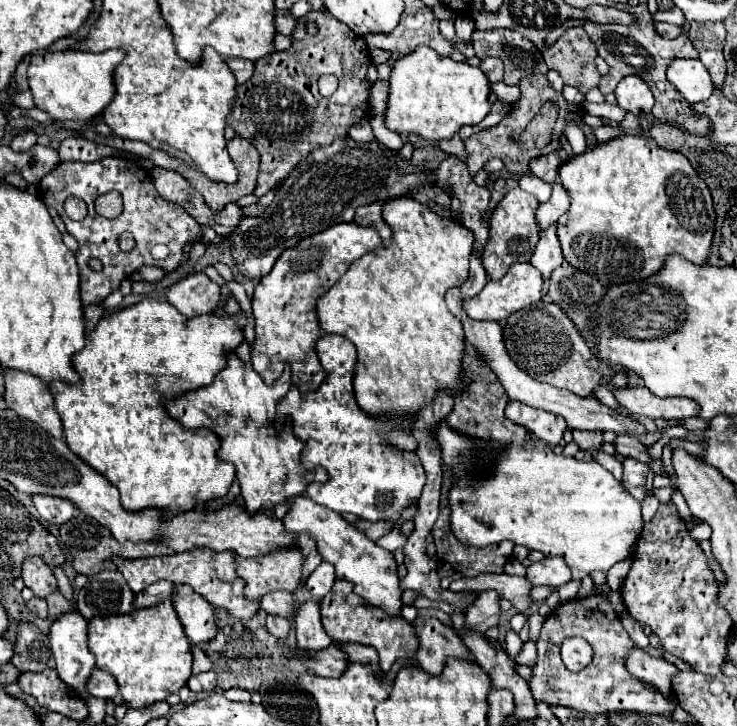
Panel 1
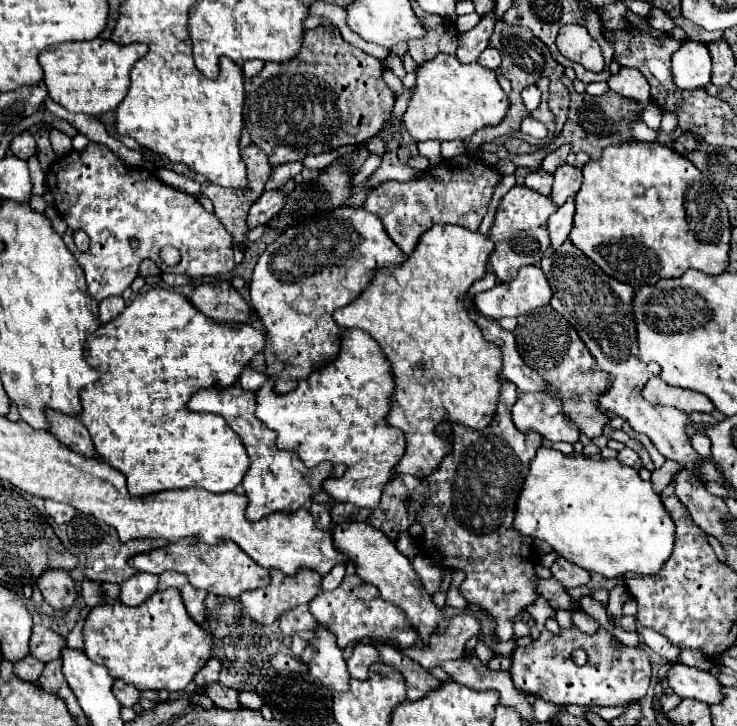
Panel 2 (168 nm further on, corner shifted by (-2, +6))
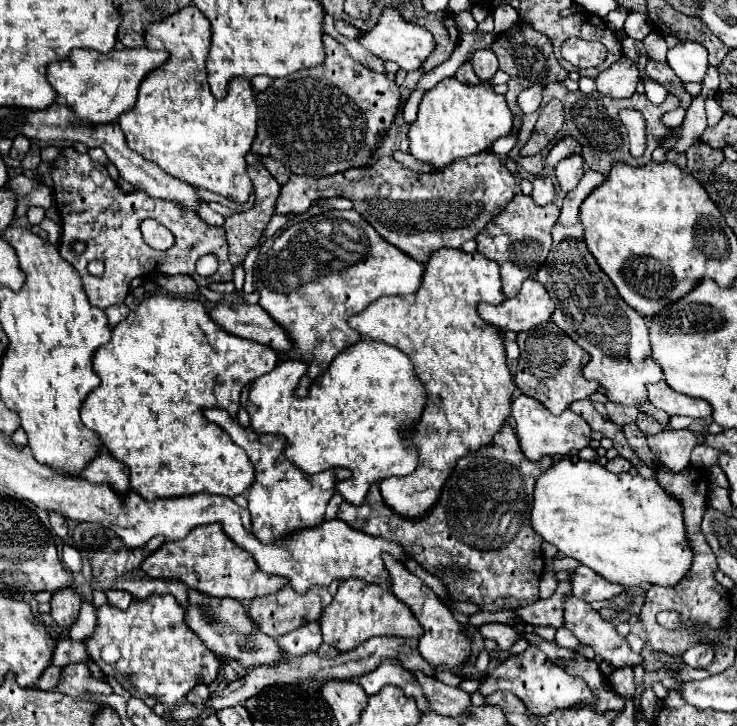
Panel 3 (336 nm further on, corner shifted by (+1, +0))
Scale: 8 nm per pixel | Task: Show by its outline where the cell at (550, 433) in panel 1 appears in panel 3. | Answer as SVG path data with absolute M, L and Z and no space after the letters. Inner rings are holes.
M520 394L512 402L512 418L514 418L514 432L518 436L518 442L522 446L522 452L526 454L528 460L540 460L544 454L554 456L566 456L574 450L582 450L590 444L590 426L572 410L562 412L560 416L548 412L538 400Z

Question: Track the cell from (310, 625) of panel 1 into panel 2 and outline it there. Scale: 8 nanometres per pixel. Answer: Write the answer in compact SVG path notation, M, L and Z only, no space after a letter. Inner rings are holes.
M323 626L313 632L317 634L317 640L305 648L301 660L309 664L309 674L323 686L335 692L347 692L351 676L347 664L343 662L341 650L335 646L335 638L331 638L331 634L325 634Z

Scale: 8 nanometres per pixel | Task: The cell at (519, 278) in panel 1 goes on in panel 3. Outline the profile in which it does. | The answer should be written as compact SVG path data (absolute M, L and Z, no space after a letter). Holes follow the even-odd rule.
M534 278L524 280L520 292L514 298L502 300L498 306L488 302L478 304L480 318L504 332L530 330L538 324L548 322L552 312L554 312L552 298L548 296L546 288Z

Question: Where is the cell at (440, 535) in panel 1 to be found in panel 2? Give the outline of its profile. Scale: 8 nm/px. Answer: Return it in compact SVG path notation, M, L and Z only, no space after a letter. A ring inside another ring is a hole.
M503 382L501 398L497 404L497 412L493 422L487 426L485 432L473 432L465 426L455 426L455 446L453 452L441 462L439 470L435 470L427 478L415 478L415 476L399 476L385 484L381 504L375 510L359 510L351 504L333 504L331 514L341 516L343 522L365 522L371 524L377 530L383 530L393 542L401 532L407 532L407 506L421 506L419 512L415 512L415 518L423 526L423 550L427 556L435 558L439 566L447 570L463 570L465 580L461 584L461 594L469 604L477 604L483 610L487 610L497 620L497 636L507 642L513 638L513 618L531 602L539 598L539 592L533 586L533 580L537 580L535 564L537 554L533 550L533 538L523 536L513 528L515 520L515 508L517 498L521 494L525 476L529 472L529 462L543 446L543 440L539 434L523 434L515 428L511 420L511 408L517 400L515 386L511 382Z

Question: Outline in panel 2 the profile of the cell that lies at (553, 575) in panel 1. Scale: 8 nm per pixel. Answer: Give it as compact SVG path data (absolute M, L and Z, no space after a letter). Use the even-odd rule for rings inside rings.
M557 558L551 566L553 578L559 580L565 588L577 588L577 586L585 586L591 580L591 572L587 572L581 566L575 566L573 562L567 562L565 558Z

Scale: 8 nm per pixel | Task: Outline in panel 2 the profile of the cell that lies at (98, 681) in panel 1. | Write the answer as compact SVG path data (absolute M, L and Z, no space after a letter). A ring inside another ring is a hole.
M115 680L115 694L119 702L123 702L123 706L129 706L129 708L133 708L141 698L141 692L135 686L125 684L123 680Z

